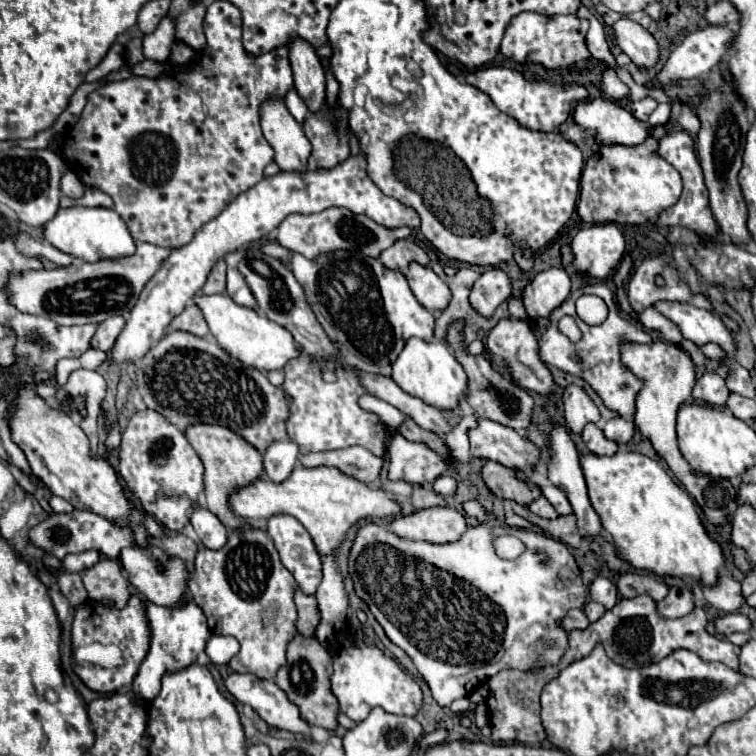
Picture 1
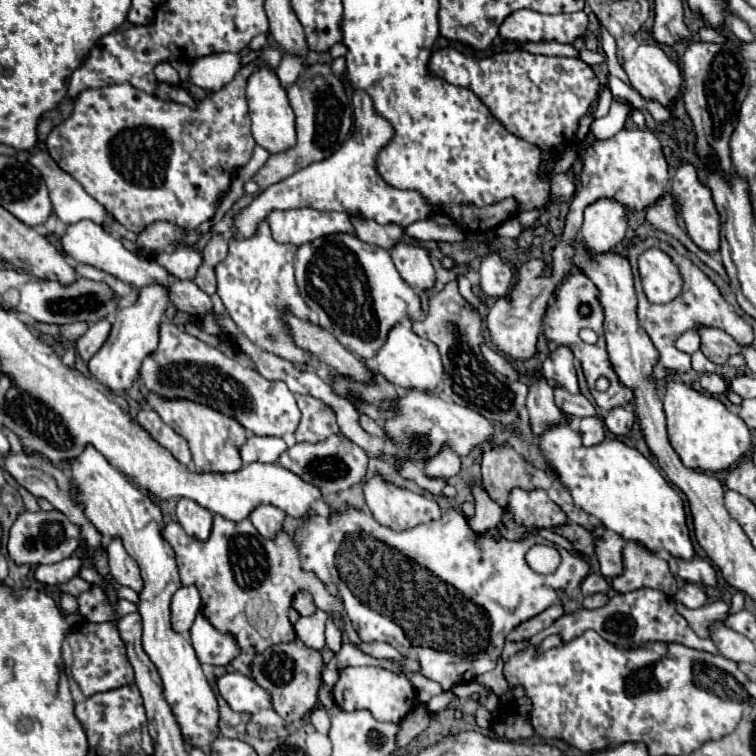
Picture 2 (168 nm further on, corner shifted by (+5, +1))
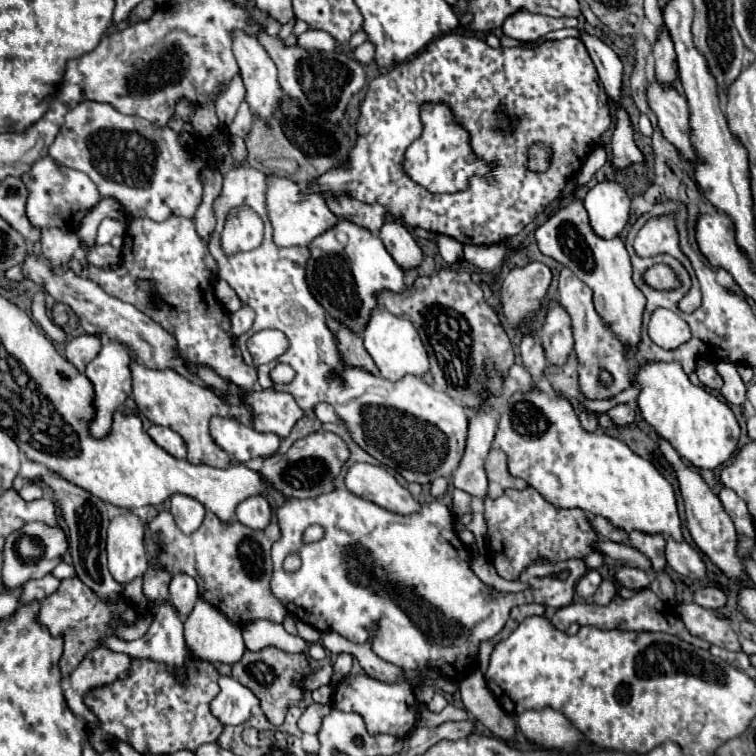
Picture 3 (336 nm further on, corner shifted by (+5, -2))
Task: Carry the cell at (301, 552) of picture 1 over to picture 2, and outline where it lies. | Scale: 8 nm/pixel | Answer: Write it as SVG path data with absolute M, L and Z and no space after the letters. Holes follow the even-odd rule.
M258 506L252 514L250 520L254 524L254 528L268 540L274 540L278 536L278 532L284 530L284 520L286 514L274 506Z

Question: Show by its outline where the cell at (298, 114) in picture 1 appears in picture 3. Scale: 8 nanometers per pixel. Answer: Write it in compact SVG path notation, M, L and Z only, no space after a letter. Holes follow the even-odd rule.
M310 29L302 33L298 37L298 45L318 49L318 51L336 51L340 47L338 41L328 31L318 31L318 29Z

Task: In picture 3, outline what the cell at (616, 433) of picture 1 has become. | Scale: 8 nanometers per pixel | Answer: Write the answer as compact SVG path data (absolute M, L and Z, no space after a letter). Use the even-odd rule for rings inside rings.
M614 405L612 409L608 409L608 417L618 425L618 427L624 427L624 425L630 425L636 417L636 413L628 407L628 405Z

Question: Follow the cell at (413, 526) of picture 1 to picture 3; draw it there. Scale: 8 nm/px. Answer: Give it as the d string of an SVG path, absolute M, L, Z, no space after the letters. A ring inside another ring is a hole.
M354 463L344 475L344 483L346 489L354 495L400 515L410 515L410 511L418 511L420 507L420 503L412 499L408 489L404 489L382 465Z

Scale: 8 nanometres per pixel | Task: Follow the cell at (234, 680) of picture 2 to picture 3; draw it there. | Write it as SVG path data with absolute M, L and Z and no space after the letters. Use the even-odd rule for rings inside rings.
M220 677L218 679L220 691L210 703L212 715L222 723L222 725L240 725L250 719L250 711L254 705L258 705L256 695L242 687L234 677Z

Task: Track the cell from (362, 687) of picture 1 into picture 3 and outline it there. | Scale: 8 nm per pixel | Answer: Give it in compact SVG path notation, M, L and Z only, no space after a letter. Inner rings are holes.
M356 675L346 677L336 685L334 691L334 707L340 711L354 711L358 713L370 735L388 733L398 739L404 739L410 735L410 731L416 727L416 715L418 715L418 701L412 693L412 687L408 683L396 683L396 685L384 685L368 675Z

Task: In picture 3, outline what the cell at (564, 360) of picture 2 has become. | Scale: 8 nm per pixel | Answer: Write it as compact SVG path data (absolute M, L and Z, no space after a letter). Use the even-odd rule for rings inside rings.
M552 299L548 305L540 339L546 351L548 363L554 363L554 365L566 363L574 345L572 323L570 323L570 315L566 313L566 309L560 305L558 299Z

